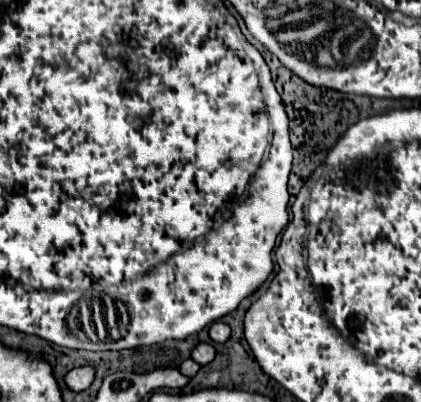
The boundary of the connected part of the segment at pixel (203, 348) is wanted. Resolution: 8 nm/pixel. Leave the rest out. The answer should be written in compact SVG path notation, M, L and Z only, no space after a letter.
M198 343L198 345L194 347L194 351L192 351L192 359L198 361L200 365L210 363L210 361L214 359L214 355L216 355L216 349L214 349L214 345L210 345L210 343Z

